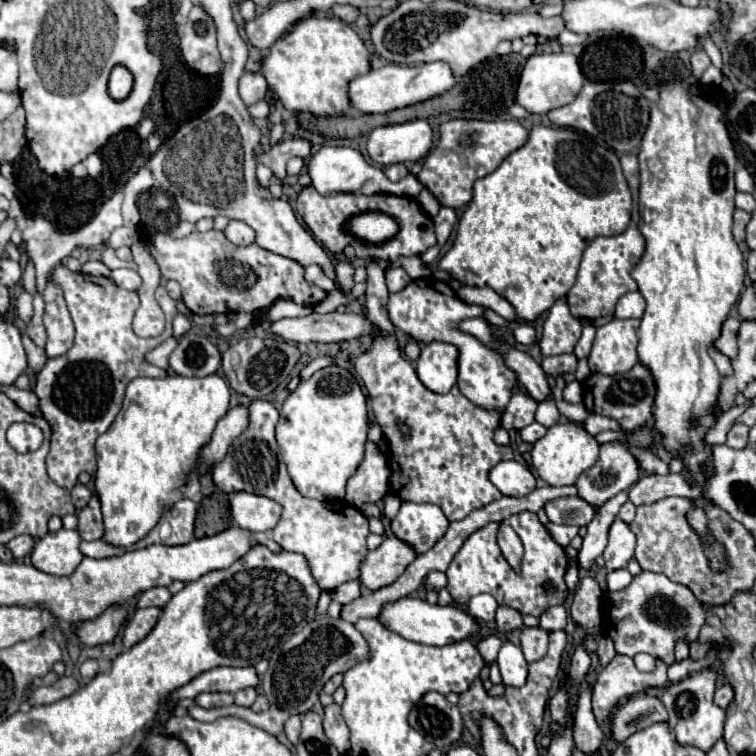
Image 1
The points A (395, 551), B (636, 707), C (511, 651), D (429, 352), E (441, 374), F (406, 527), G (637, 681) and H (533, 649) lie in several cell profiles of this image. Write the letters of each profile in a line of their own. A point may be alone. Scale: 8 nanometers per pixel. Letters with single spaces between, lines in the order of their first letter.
A
B
C
D E
F
G
H

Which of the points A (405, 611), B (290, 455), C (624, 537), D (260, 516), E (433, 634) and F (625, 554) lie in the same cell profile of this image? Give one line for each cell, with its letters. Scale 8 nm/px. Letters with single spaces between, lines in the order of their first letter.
A E
B
C F
D

